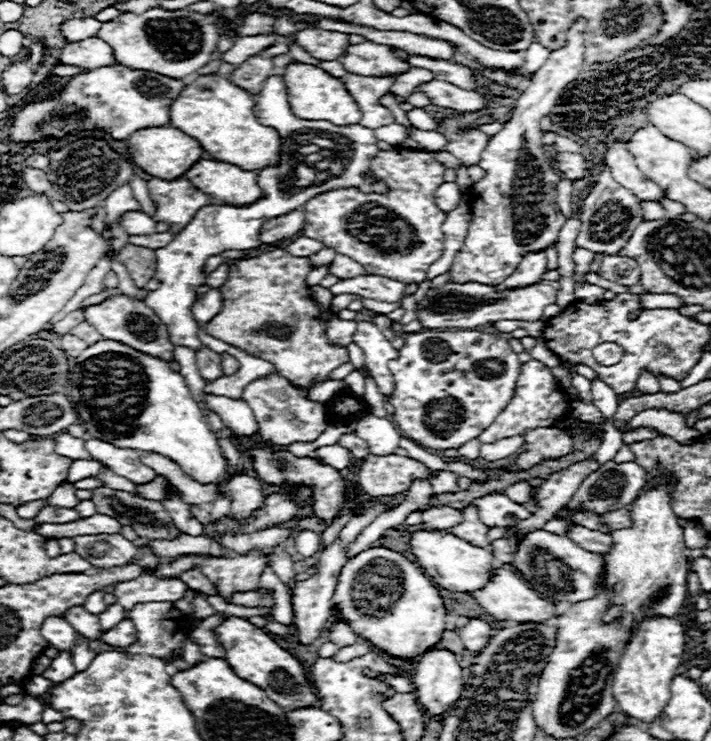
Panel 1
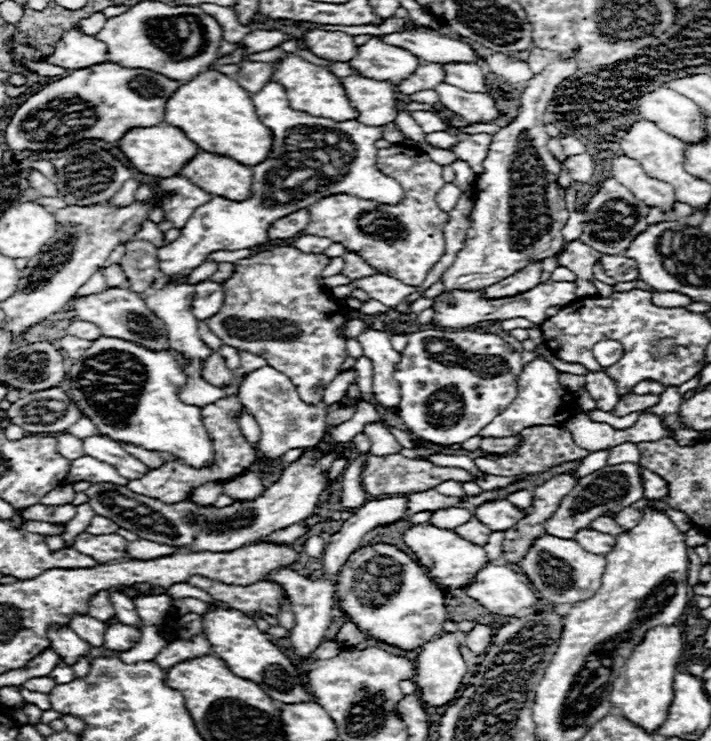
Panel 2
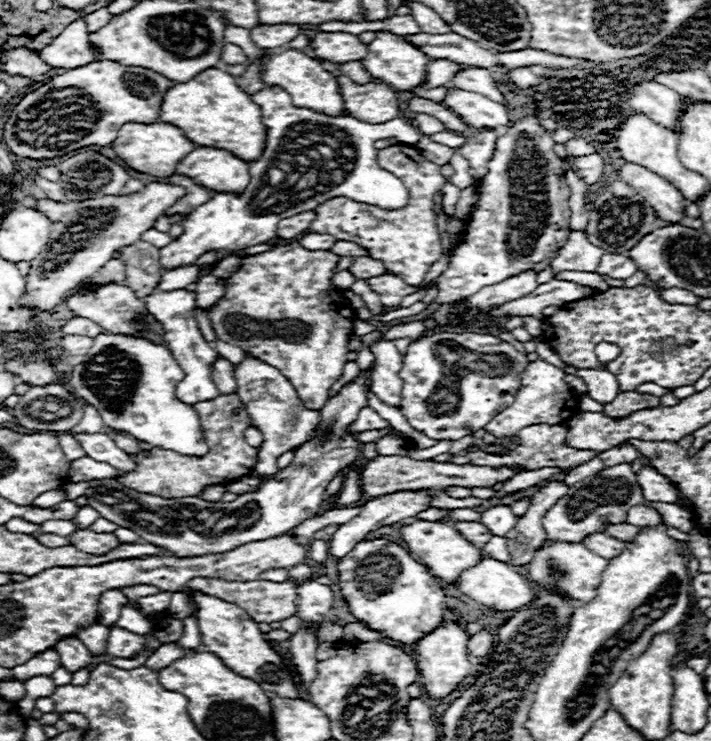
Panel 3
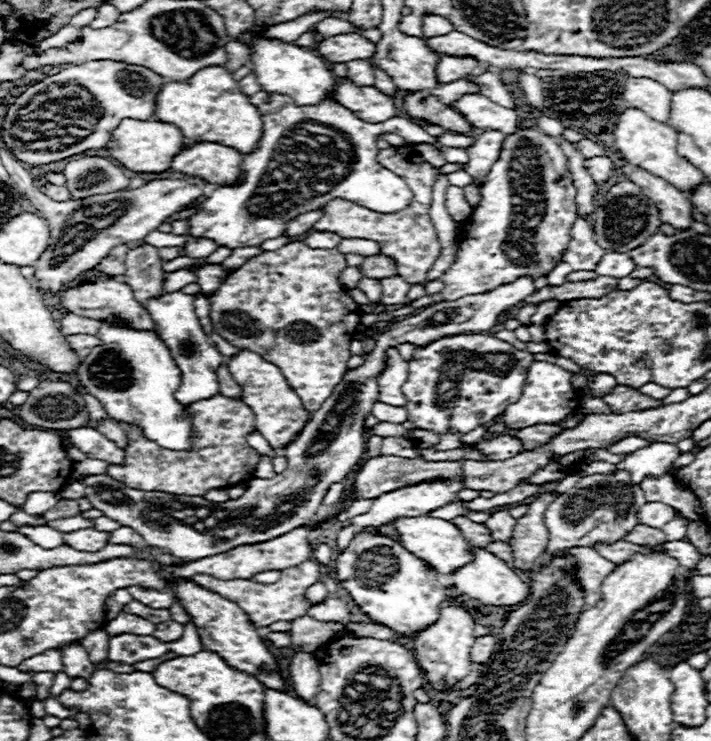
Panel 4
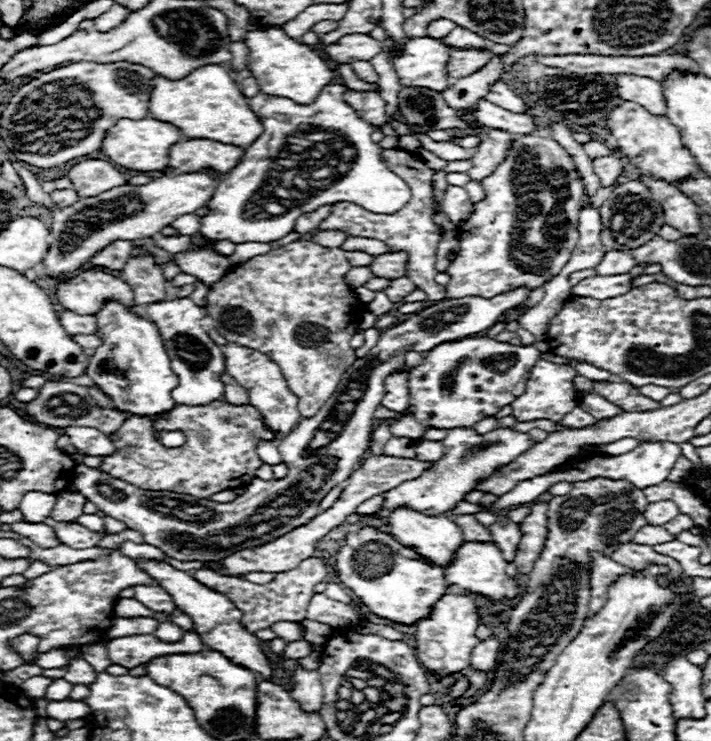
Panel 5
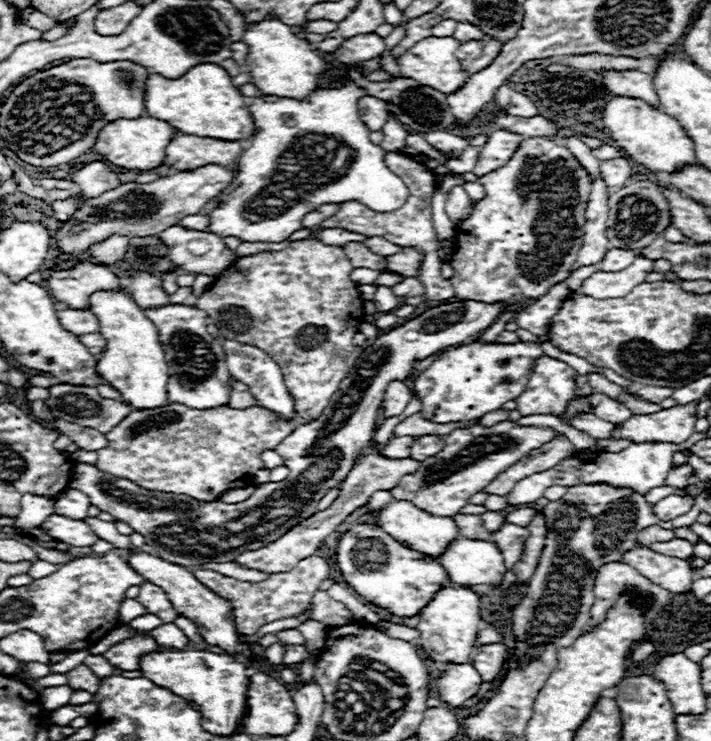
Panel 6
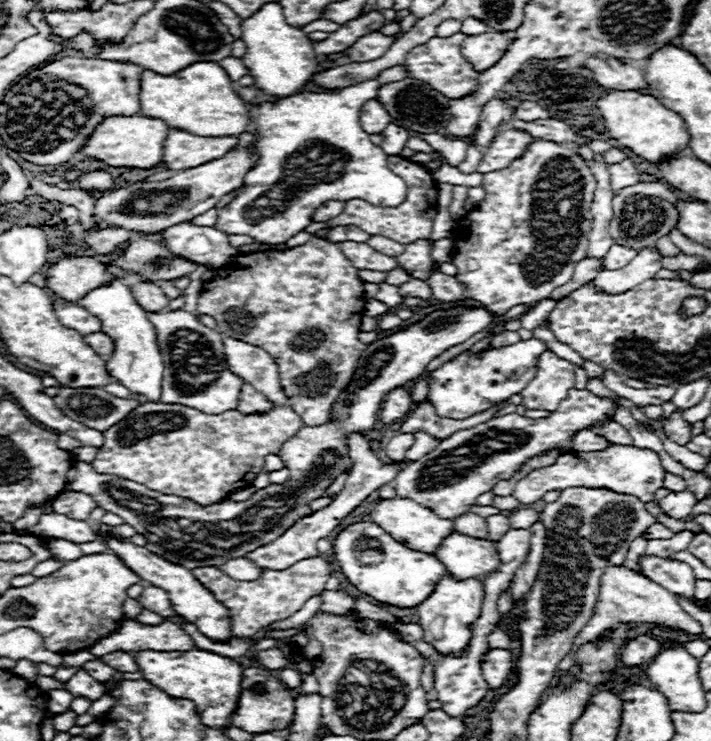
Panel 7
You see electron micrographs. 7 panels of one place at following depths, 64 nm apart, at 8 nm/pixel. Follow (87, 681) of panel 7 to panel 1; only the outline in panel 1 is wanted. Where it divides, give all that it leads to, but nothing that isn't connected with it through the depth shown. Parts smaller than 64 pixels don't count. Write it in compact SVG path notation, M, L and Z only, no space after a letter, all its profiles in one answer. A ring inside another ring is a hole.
M48 618L44 622L42 634L44 634L44 640L48 642L48 646L56 648L58 652L72 650L76 640L78 640L76 630L66 620L62 620L62 618Z

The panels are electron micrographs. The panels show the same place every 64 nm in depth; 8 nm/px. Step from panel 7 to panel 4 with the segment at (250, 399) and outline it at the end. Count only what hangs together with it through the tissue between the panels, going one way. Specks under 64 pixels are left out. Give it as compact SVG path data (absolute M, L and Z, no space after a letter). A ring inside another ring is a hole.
M224 364L218 372L218 382L220 382L220 394L226 396L226 398L236 398L236 400L242 400L242 390L240 386L234 382L232 374L228 372L228 366Z

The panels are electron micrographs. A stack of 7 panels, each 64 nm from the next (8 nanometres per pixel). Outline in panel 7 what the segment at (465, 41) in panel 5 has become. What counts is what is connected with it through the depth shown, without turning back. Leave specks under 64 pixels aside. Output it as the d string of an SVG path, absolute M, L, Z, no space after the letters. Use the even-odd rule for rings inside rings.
M466 18L464 22L462 22L462 28L460 28L460 32L462 34L482 34L486 30L486 24L482 22L482 20L476 20L476 18Z

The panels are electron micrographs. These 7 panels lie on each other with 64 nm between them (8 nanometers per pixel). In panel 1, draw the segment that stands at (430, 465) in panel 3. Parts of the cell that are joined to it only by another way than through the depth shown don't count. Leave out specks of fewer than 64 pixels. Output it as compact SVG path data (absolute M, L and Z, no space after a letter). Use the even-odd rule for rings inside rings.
M388 454L358 460L358 486L370 496L390 496L406 492L412 480L430 480L432 470L408 456Z

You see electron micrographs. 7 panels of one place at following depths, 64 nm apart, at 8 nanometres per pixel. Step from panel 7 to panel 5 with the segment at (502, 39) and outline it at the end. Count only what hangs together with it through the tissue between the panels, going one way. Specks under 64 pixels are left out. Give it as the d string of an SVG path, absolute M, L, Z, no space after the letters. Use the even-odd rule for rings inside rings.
M468 48L468 50L454 50L452 52L452 62L448 68L452 70L452 78L462 78L468 74L474 74L482 66L486 66L492 60L490 50L478 50L478 48Z

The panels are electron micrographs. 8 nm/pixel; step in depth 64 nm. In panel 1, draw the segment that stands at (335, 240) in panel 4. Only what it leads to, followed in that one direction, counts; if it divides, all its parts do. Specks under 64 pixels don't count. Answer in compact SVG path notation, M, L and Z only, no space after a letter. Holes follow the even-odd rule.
M300 236L286 250L290 254L296 254L296 256L312 256L312 254L316 254L322 248L324 248L324 242L314 240L314 238L308 238L308 236Z

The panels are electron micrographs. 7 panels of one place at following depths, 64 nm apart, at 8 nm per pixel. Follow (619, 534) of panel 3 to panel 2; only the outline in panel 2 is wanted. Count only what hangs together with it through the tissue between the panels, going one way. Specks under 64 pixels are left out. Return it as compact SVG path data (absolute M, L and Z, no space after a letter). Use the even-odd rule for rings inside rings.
M598 518L598 520L592 524L592 528L600 530L600 532L606 532L606 534L612 534L612 536L616 536L616 534L624 534L624 532L626 532L626 528L618 526L612 518Z

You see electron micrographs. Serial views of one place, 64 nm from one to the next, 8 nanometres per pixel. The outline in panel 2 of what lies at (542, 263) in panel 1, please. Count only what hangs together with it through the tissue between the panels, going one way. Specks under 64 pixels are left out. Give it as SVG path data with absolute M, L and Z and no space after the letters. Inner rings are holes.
M530 262L530 266L520 270L520 274L514 274L512 278L498 282L496 286L484 288L484 296L492 300L492 298L508 298L508 296L522 294L524 290L532 290L532 286L540 282L540 270L542 270L540 262Z

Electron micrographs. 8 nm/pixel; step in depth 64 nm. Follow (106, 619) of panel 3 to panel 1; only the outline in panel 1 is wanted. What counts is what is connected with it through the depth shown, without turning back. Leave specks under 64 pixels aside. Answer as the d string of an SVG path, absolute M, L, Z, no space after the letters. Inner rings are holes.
M98 590L98 592L90 594L88 600L86 600L86 604L84 604L84 608L86 608L88 612L92 612L92 614L100 614L100 612L104 612L104 610L108 608L108 604L104 602L104 592Z

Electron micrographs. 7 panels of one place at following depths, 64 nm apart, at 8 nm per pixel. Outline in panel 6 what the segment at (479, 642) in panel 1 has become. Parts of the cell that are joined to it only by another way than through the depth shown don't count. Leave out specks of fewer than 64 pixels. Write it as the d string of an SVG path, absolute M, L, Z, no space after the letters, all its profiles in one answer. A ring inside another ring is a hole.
M486 644L474 652L472 662L484 678L484 682L494 682L496 678L500 678L500 674L504 672L506 654L508 650L504 644Z

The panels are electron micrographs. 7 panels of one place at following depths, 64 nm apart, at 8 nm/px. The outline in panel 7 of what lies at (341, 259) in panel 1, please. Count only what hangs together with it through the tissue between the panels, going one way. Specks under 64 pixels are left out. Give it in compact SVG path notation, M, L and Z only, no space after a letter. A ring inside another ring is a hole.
M420 240L420 242L408 244L404 254L396 258L398 266L404 266L416 278L428 278L434 268L438 270L438 264L430 262L430 248L432 248L432 240Z

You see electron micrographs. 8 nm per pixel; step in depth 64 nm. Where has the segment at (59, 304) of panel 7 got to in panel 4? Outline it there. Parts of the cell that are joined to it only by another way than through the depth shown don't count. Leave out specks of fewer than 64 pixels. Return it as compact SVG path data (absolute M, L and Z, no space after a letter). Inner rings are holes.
M68 312L62 320L60 320L60 328L66 336L70 334L98 334L100 330L100 322L92 320L92 318L84 318L84 316L76 316L72 312Z

